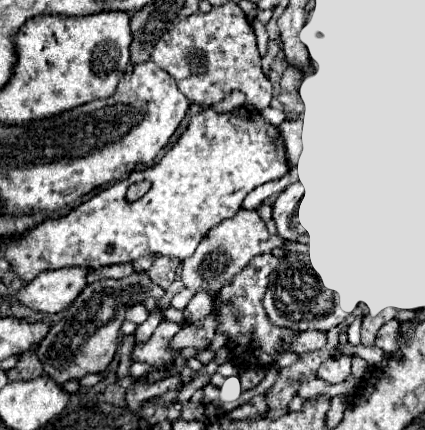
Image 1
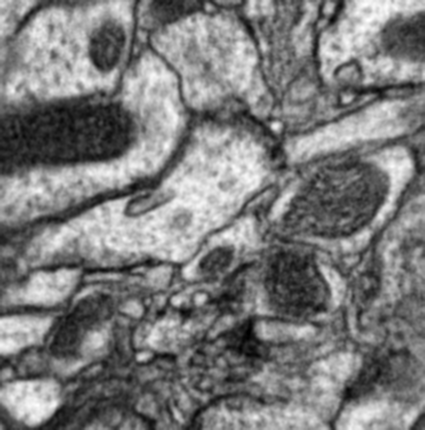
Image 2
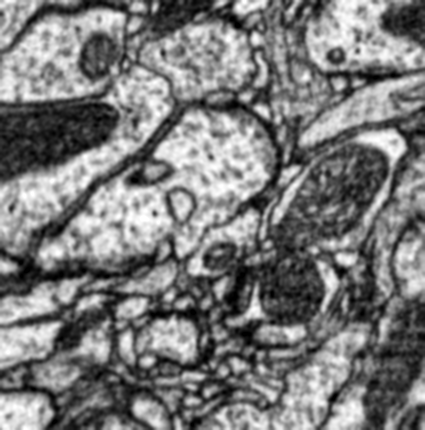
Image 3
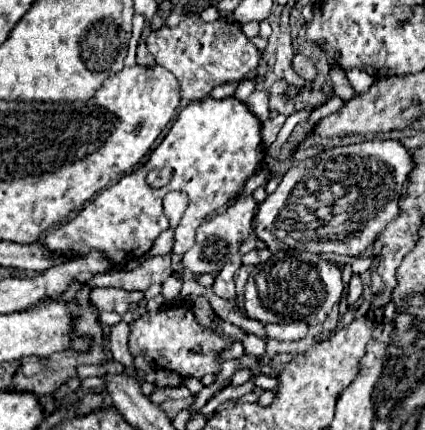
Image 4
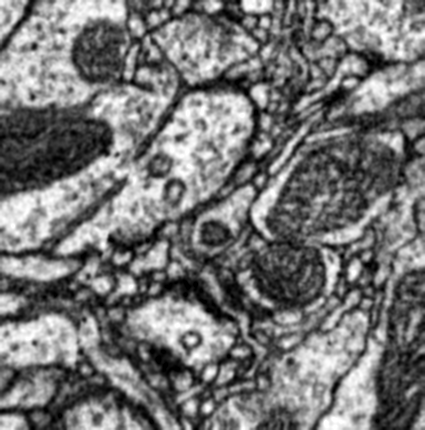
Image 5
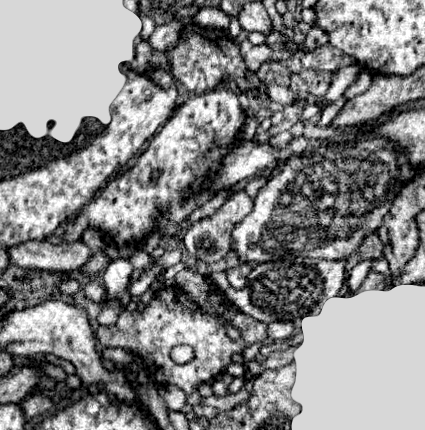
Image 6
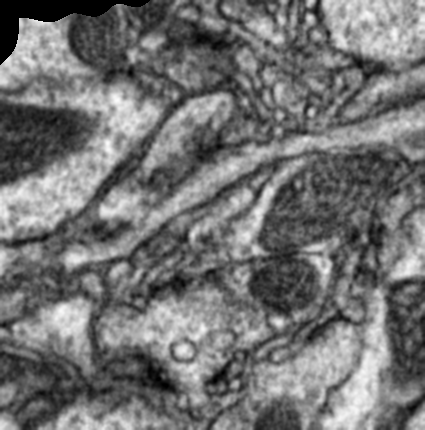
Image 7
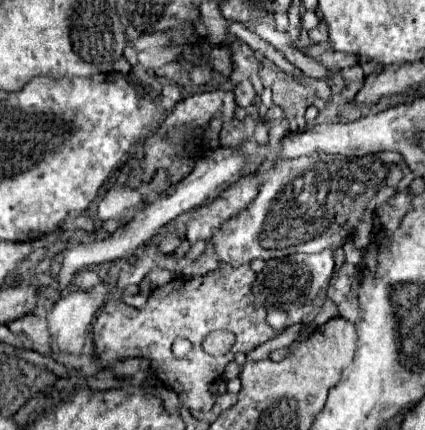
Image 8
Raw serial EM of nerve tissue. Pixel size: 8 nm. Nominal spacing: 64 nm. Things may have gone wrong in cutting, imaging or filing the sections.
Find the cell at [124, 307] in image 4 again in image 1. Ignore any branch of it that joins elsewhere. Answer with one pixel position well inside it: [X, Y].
[138, 313]

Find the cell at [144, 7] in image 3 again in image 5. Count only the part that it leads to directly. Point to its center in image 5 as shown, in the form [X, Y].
[138, 30]

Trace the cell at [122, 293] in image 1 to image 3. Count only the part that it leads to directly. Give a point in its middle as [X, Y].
[85, 345]

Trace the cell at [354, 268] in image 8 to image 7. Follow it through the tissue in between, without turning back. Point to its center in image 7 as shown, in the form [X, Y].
[341, 296]

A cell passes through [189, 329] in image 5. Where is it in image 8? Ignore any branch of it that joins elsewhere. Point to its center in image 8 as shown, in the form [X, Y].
[188, 307]

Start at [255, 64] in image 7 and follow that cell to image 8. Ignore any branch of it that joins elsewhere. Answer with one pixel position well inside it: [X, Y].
[243, 69]

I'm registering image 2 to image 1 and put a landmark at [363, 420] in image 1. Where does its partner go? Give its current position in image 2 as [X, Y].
[372, 417]

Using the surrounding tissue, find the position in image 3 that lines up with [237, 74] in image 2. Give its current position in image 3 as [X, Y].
[231, 70]

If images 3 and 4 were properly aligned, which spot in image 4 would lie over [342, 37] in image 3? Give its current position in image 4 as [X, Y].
[343, 34]

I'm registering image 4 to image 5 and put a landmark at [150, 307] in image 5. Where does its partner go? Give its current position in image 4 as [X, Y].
[148, 319]

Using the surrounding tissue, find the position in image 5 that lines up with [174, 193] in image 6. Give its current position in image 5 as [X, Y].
[178, 182]

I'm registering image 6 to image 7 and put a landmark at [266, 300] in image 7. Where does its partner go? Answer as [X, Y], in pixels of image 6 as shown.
[263, 306]

